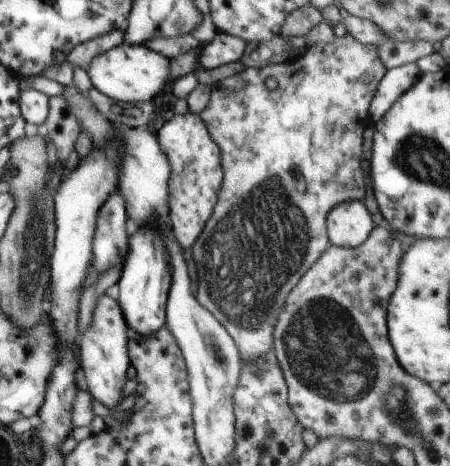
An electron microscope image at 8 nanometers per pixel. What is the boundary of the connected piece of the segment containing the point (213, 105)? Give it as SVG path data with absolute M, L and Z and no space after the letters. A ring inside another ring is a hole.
M350 33L336 37L332 43L309 43L302 57L288 63L278 63L262 68L246 68L233 76L229 76L218 83L211 85L211 95L207 106L200 113L202 121L208 128L210 137L218 144L221 153L223 182L221 183L218 201L210 221L206 223L202 235L196 239L192 248L192 257L195 262L198 276L198 294L196 299L204 305L212 315L226 328L240 351L242 363L254 363L256 359L264 357L274 349L274 323L278 323L278 315L282 313L286 298L290 291L298 285L304 273L318 261L319 256L331 245L327 234L327 215L340 203L345 201L361 201L366 195L365 175L362 171L361 155L363 146L364 127L368 125L368 111L372 97L380 83L385 81L386 67L378 57L378 47L374 44L360 43ZM268 76L278 81L276 89L266 87ZM302 179L306 183L304 192L298 191L296 181ZM246 219L246 227L228 227L230 223L242 223Z

